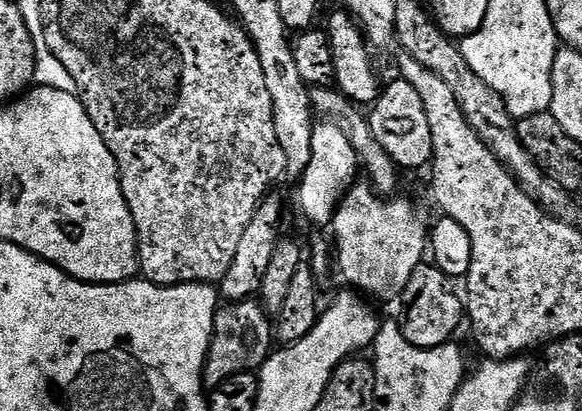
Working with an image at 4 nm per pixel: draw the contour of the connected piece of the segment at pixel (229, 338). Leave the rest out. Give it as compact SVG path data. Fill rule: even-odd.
M259 299L243 300L237 304L225 303L217 307L212 341L204 363L205 389L217 388L219 384L226 382L226 378L234 378L234 374L256 372L264 367L273 351L274 324Z

